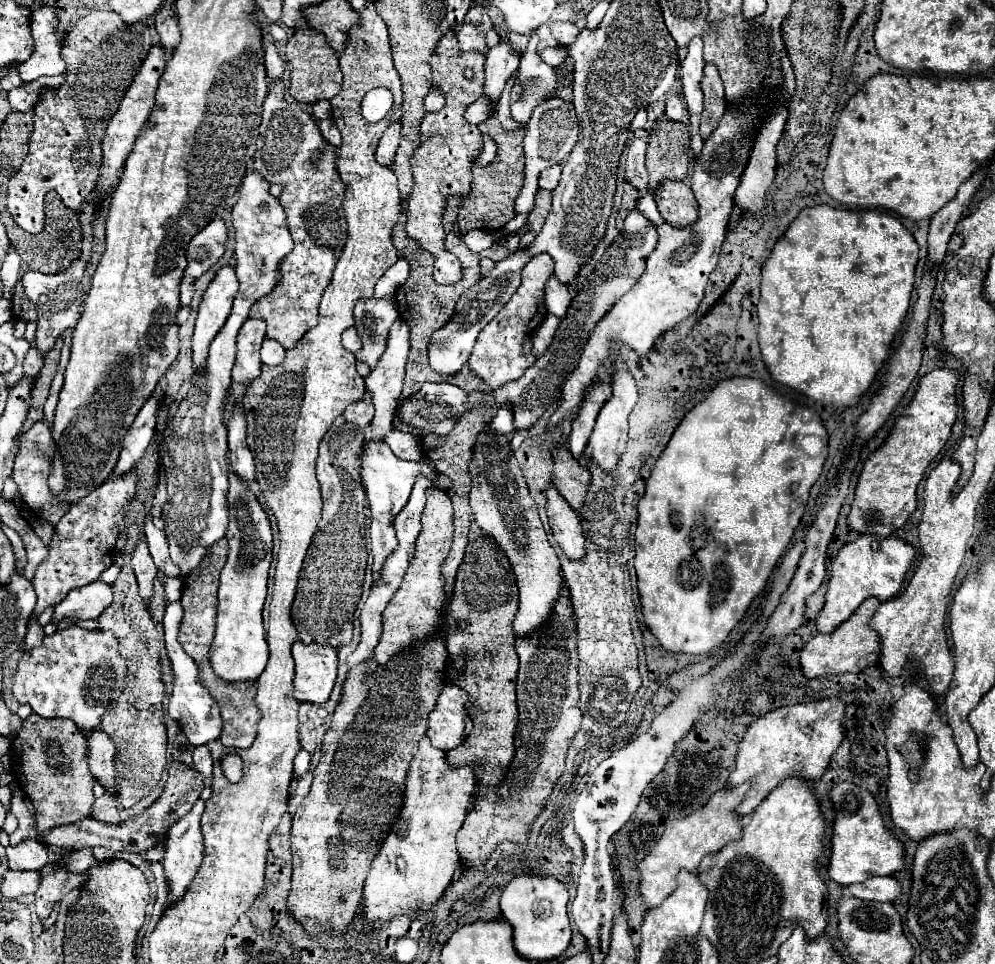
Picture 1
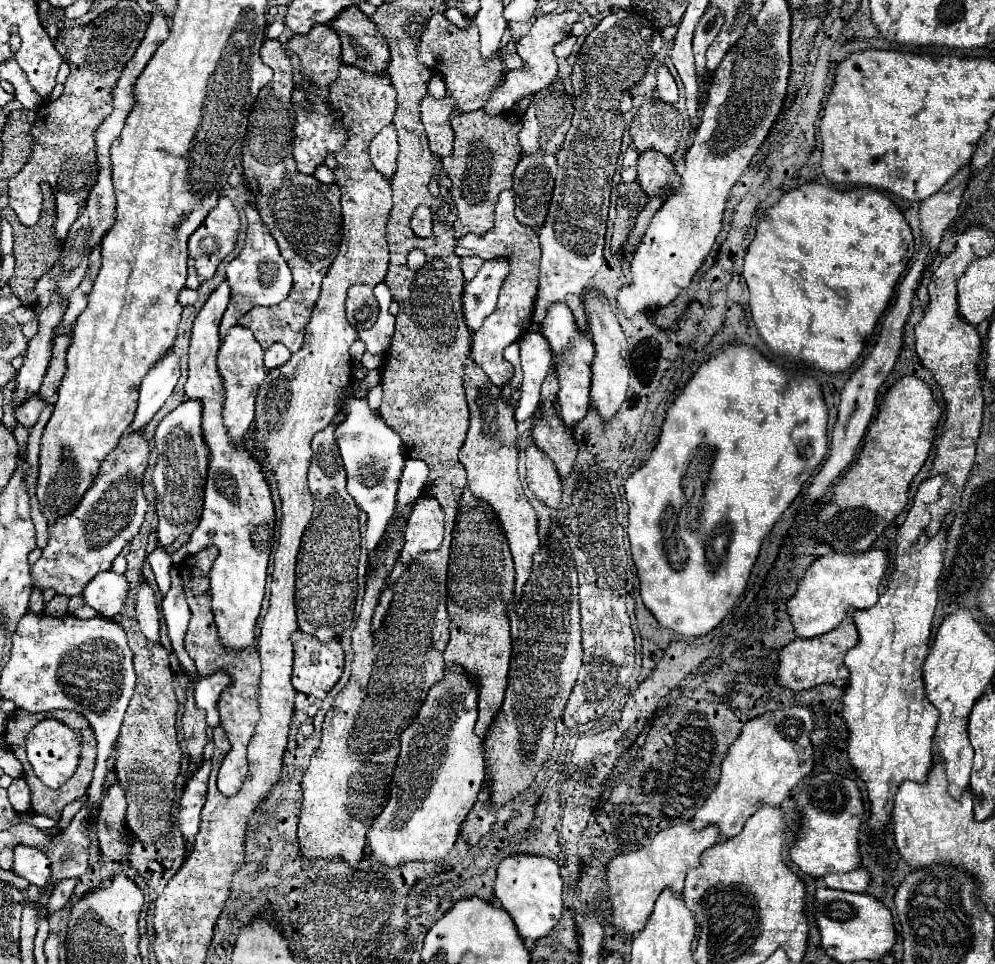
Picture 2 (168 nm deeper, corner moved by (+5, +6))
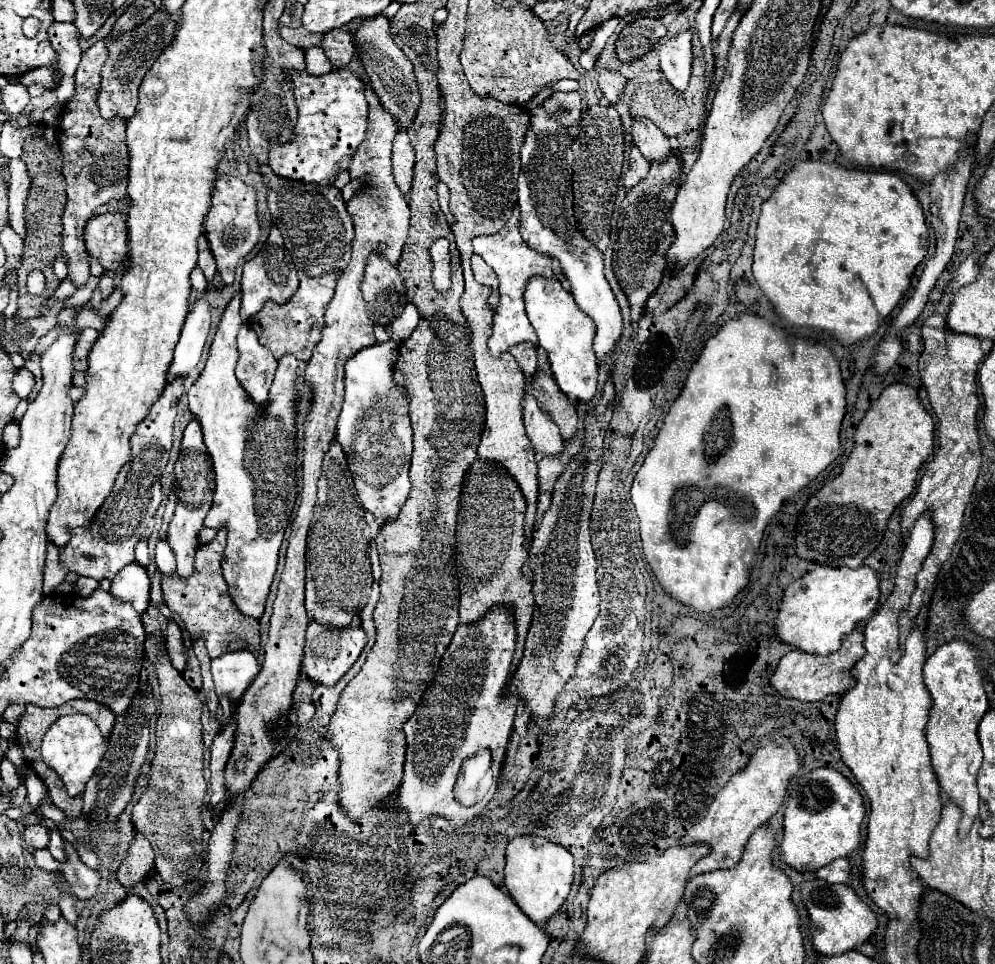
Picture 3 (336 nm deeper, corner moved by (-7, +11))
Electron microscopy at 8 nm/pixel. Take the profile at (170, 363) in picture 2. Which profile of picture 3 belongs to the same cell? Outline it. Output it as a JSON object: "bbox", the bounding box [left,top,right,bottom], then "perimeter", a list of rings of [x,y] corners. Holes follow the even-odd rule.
{"bbox":[168,297,212,377],"perimeter":[[[206,297],[196,299],[186,315],[186,323],[180,333],[180,341],[174,349],[174,359],[168,369],[170,377],[184,377],[188,375],[200,361],[202,349],[206,345],[208,333],[212,325],[212,315]]]}

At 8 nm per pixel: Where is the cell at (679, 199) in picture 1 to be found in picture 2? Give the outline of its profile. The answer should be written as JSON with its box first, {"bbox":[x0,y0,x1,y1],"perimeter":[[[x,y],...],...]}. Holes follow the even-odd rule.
{"bbox":[638,152,680,198],"perimeter":[[[644,152],[638,160],[638,180],[648,198],[668,198],[680,188],[680,176],[672,160],[660,152]]]}

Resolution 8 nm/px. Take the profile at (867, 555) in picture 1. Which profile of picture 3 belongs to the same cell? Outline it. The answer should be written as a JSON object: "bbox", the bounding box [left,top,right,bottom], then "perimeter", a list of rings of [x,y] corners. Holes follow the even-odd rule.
{"bbox":[774,565,878,655],"perimeter":[[[816,565],[814,571],[786,587],[774,623],[774,635],[780,643],[788,643],[804,653],[828,655],[840,649],[842,637],[848,635],[856,623],[872,617],[876,605],[878,577],[874,569],[866,565],[860,565],[858,569],[832,569],[826,565]]]}

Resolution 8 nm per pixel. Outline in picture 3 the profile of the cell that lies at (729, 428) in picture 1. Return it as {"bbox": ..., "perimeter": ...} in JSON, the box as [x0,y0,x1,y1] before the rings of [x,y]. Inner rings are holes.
{"bbox":[632,315,846,613],"perimeter":[[[740,315],[730,321],[726,321],[714,337],[710,337],[700,351],[698,361],[692,365],[684,387],[680,391],[680,397],[670,407],[664,425],[660,427],[652,449],[646,455],[644,465],[634,477],[632,483],[632,503],[636,507],[636,515],[640,519],[640,537],[644,555],[658,577],[660,585],[666,589],[666,593],[680,603],[694,607],[698,611],[712,613],[724,605],[728,605],[748,583],[750,577],[750,565],[754,563],[754,557],[760,549],[762,533],[770,519],[778,513],[784,499],[798,493],[802,487],[806,487],[812,479],[818,477],[820,471],[824,471],[838,455],[840,455],[840,443],[838,433],[842,419],[846,415],[846,387],[840,377],[840,365],[834,353],[818,341],[810,341],[804,337],[794,337],[786,329],[758,317],[758,315]]]}

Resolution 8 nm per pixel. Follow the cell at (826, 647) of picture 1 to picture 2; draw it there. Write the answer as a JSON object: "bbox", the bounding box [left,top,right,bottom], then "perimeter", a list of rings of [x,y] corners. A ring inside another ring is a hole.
{"bbox":[776,608,860,690],"perimeter":[[[854,608],[848,610],[846,618],[842,620],[842,624],[838,628],[834,628],[832,632],[828,632],[824,636],[808,638],[808,640],[796,638],[790,644],[786,644],[780,650],[780,668],[776,672],[778,684],[784,688],[792,688],[792,690],[804,690],[804,688],[812,688],[812,686],[826,684],[826,682],[844,686],[848,680],[848,668],[844,666],[844,656],[850,648],[854,648],[860,642],[852,614],[854,614]]]}

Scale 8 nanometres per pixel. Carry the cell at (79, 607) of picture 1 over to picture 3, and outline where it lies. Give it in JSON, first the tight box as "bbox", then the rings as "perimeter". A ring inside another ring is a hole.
{"bbox":[110,563,150,613],"perimeter":[[[128,563],[114,579],[110,593],[122,601],[130,601],[138,613],[146,613],[150,605],[150,579],[146,567],[140,563]]]}

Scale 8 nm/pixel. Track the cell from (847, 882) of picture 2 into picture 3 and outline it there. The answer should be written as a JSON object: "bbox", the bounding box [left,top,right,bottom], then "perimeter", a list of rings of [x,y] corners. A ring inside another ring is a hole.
{"bbox":[814,859,850,883],"perimeter":[[[834,859],[832,863],[814,871],[814,875],[828,883],[848,883],[850,881],[850,863],[848,863],[848,859]]]}

